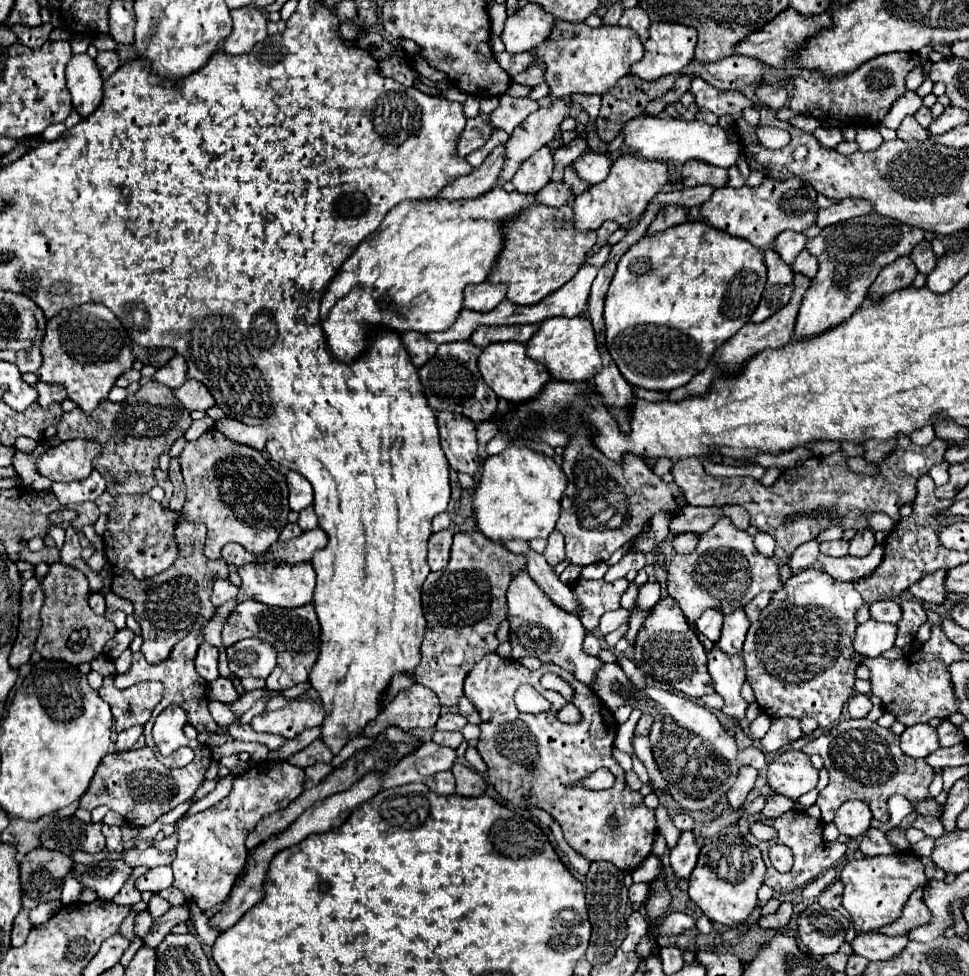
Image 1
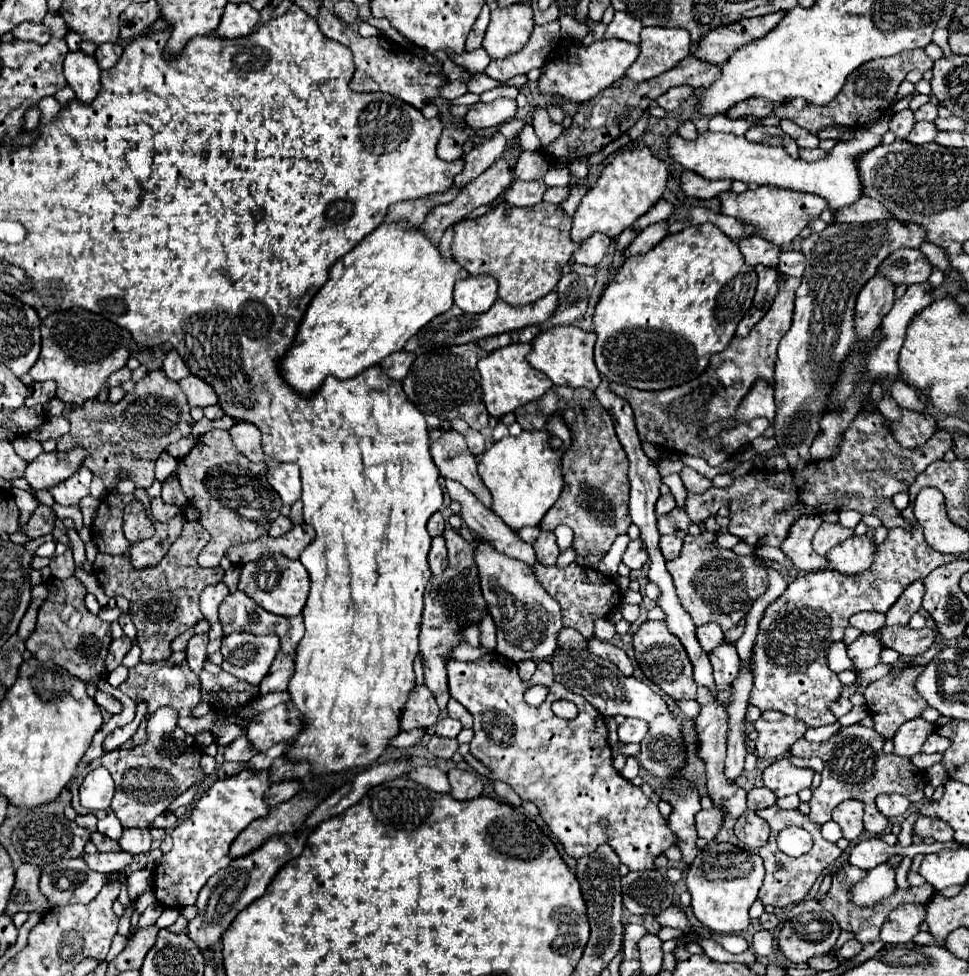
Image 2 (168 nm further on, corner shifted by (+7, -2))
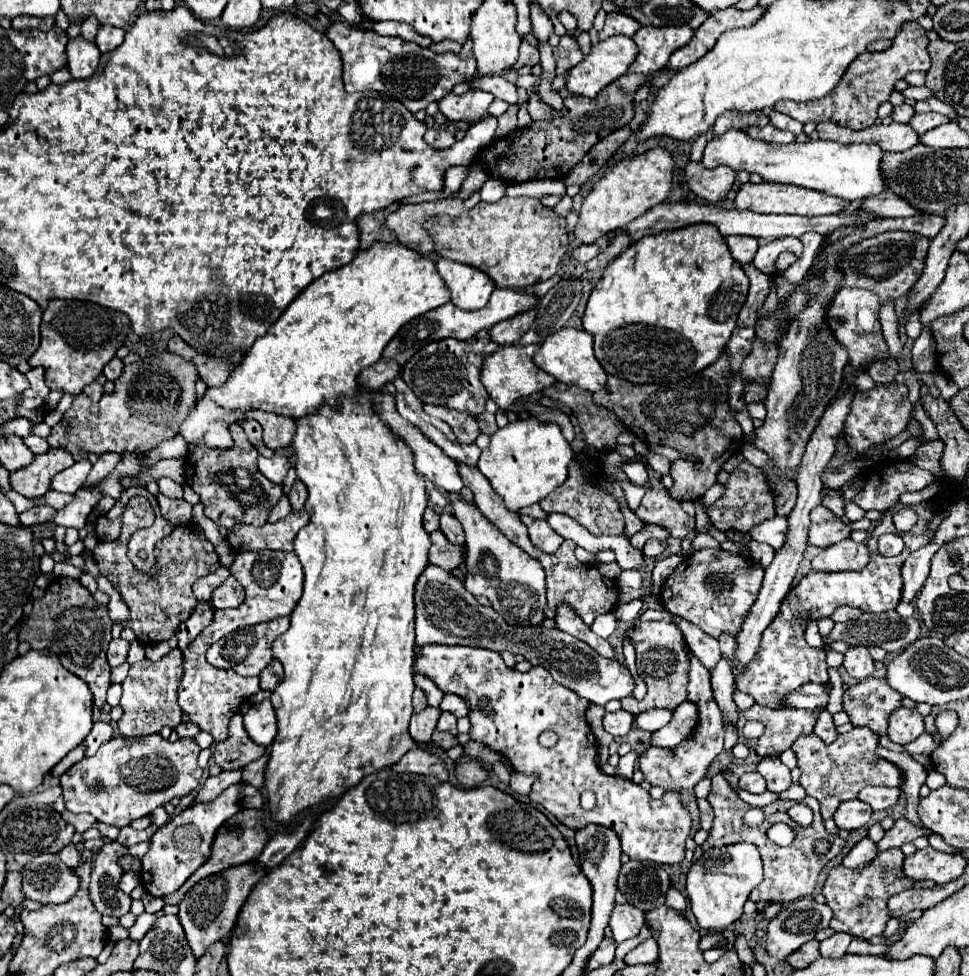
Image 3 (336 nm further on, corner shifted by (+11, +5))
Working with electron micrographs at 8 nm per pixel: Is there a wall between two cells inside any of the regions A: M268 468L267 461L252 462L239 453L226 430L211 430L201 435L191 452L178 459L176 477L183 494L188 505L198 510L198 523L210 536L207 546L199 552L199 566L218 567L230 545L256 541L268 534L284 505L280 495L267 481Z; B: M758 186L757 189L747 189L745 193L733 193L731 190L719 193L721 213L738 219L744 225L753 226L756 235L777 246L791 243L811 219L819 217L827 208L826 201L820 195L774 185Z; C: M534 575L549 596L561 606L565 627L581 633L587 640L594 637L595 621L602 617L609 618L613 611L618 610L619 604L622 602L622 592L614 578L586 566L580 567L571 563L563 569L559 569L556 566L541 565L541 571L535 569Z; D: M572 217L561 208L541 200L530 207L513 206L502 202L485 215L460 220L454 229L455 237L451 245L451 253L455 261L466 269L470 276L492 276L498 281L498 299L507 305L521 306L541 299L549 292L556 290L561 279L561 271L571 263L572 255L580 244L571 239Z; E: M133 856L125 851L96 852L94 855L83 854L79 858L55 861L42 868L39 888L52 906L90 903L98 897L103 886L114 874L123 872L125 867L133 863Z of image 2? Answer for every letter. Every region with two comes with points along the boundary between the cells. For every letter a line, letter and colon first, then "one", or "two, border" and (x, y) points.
A: one
B: one
C: one
D: one
E: two, border (82, 857), (95, 870), (113, 874)

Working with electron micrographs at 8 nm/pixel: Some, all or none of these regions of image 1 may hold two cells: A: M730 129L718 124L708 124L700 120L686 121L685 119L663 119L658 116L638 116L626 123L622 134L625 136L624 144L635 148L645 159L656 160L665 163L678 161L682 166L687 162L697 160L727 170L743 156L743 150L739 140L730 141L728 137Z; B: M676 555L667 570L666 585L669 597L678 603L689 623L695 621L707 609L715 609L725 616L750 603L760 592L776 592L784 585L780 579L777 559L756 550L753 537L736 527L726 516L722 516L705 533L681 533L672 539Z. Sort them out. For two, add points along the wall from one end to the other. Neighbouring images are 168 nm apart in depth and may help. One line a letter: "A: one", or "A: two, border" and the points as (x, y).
A: one
B: two, border (699, 536), (693, 550), (687, 554), (677, 554)

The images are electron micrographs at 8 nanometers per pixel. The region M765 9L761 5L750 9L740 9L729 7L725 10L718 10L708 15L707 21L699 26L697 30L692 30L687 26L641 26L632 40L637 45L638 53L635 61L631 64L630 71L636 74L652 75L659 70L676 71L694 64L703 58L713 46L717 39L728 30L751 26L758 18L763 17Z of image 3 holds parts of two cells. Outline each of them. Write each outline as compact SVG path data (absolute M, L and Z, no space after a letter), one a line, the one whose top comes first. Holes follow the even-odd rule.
M761 5L750 9L729 7L725 10L718 10L708 15L707 21L694 30L694 36L687 45L679 48L671 54L665 70L676 71L694 64L703 58L713 46L717 39L728 30L751 26L758 18L763 17L765 9Z
M641 26L632 37L638 53L630 71L652 75L659 70L665 70L671 54L687 45L693 36L694 30L687 26Z

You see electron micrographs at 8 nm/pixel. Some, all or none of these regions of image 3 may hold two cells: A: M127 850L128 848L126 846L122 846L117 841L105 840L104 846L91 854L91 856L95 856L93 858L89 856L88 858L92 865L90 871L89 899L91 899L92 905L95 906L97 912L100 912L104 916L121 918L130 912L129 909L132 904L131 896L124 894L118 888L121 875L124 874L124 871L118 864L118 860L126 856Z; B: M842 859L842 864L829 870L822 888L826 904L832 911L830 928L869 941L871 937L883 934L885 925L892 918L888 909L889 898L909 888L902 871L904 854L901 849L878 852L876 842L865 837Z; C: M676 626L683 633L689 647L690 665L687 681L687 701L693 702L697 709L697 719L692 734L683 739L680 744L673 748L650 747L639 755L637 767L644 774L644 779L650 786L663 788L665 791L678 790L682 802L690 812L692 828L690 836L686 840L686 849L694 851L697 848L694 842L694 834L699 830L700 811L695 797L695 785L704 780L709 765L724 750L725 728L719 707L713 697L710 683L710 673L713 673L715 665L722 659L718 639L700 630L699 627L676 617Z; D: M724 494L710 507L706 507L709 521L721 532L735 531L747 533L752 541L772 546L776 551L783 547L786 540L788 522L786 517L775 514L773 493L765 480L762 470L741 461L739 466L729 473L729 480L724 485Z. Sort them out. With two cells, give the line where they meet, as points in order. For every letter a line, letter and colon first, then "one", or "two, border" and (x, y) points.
A: one
B: two, border (878, 852), (869, 863), (858, 868), (851, 869), (842, 865)
C: two, border (689, 650), (700, 662), (709, 673)
D: two, border (775, 515), (755, 523), (748, 531)

